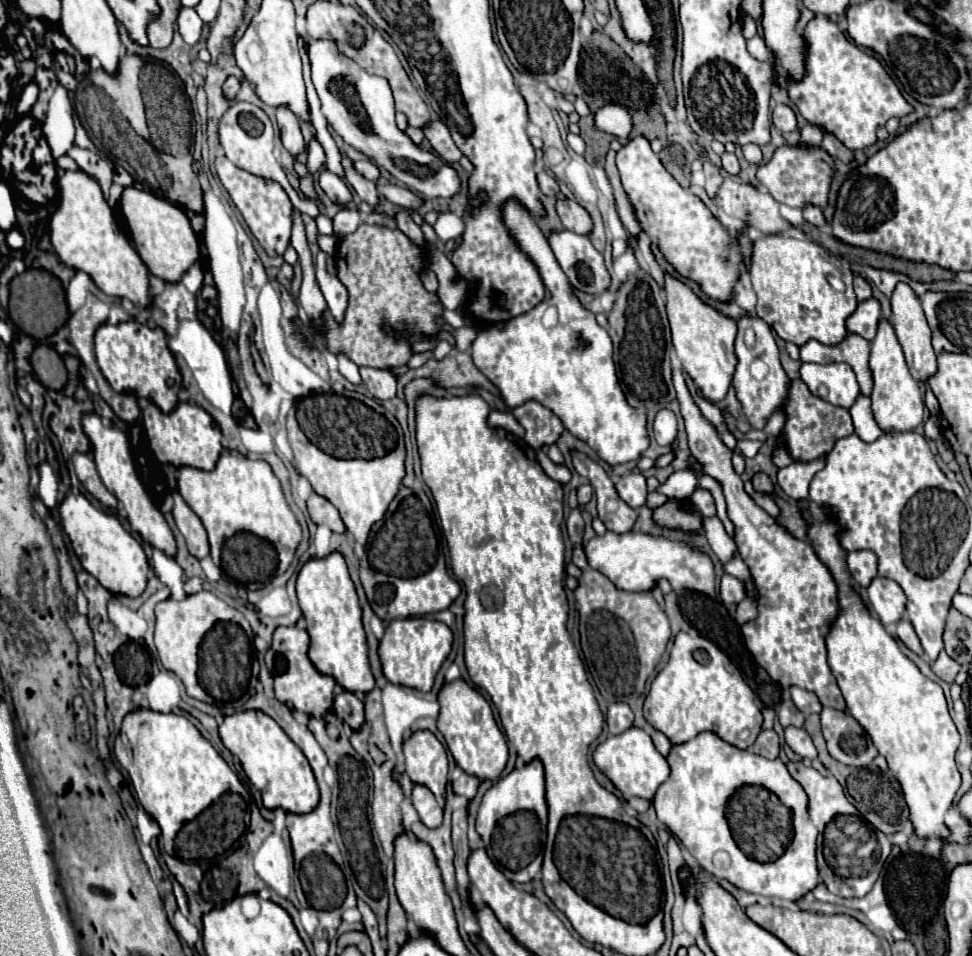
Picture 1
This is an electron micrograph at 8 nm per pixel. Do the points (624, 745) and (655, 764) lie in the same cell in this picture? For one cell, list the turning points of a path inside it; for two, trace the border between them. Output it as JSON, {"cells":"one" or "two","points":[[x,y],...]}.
{"cells":"one","points":[[641,750]]}

